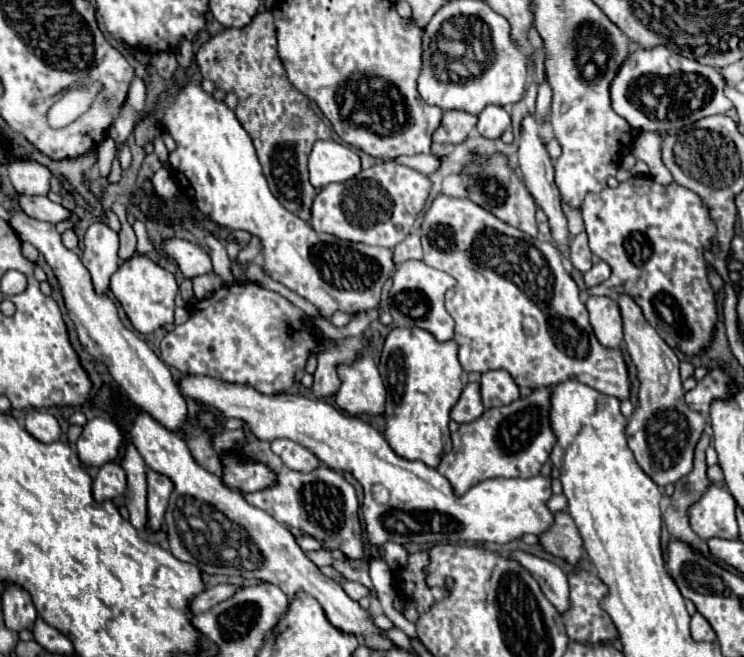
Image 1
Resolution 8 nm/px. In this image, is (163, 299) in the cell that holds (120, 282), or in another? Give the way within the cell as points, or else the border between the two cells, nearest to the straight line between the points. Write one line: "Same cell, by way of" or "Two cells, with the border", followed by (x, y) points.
Same cell, by way of (138, 280)

